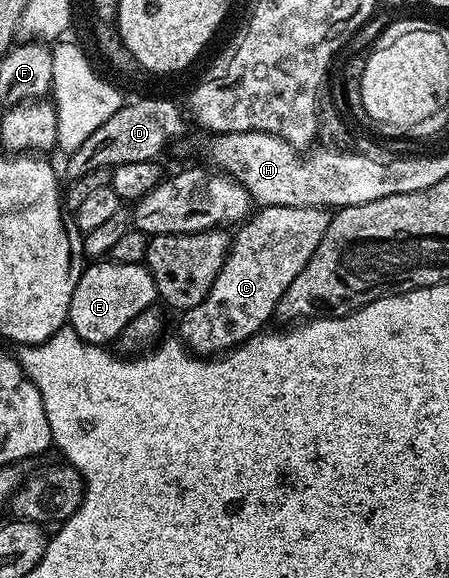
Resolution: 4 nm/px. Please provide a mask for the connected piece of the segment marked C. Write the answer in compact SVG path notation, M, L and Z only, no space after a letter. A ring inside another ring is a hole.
M260 207L255 213L249 214L231 236L228 255L210 293L206 293L198 305L179 316L180 342L194 355L219 357L265 330L267 323L264 322L275 316L282 293L290 289L290 281L294 281L294 277L306 269L306 261L310 261L314 249L318 249L318 241L322 241L322 233L326 233L329 218L329 212L323 207Z

